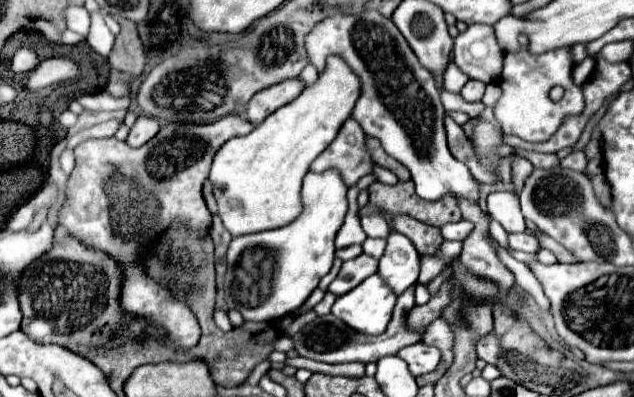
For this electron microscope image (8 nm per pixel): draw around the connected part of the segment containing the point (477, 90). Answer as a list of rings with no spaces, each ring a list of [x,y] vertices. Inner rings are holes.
[[[467,81],[465,87],[461,89],[461,97],[463,97],[465,101],[469,101],[469,103],[481,101],[483,93],[485,93],[485,85],[479,83],[479,81]]]

